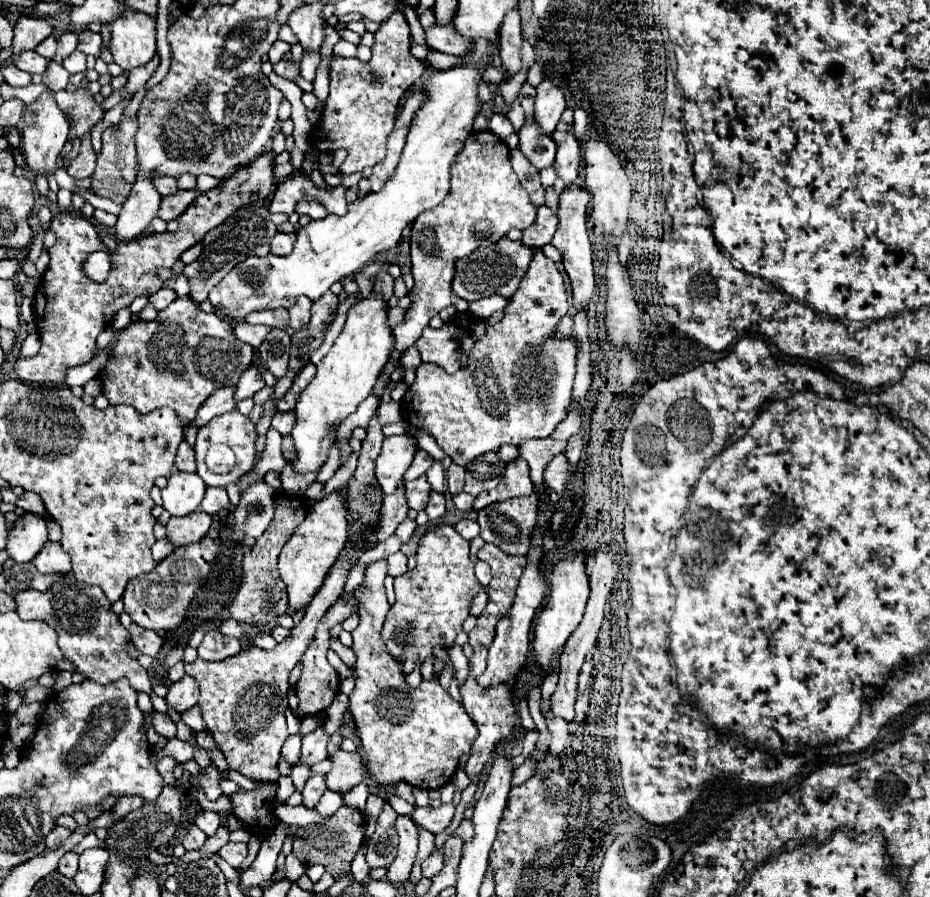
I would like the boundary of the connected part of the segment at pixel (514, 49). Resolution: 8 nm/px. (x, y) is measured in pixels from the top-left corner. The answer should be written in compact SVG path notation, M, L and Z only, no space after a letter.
M509 11L505 15L505 21L501 25L501 61L503 61L503 69L509 73L509 75L515 75L519 73L521 69L521 43L523 43L523 37L521 37L521 25L519 25L519 11Z

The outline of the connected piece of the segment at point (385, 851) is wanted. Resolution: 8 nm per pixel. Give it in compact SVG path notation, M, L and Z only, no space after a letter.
M385 803L377 819L377 829L367 841L367 863L369 867L389 867L397 855L397 833L395 833L397 813Z

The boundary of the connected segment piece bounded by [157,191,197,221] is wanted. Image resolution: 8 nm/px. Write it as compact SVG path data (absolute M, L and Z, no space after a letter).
M179 191L179 193L173 195L173 197L163 197L157 217L161 217L163 221L177 219L177 217L189 207L189 203L193 203L195 197L197 197L195 191Z

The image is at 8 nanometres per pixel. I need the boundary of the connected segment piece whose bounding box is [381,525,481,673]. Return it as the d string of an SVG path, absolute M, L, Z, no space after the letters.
M439 525L427 531L417 547L417 565L413 571L395 577L397 601L389 609L381 637L395 659L403 661L405 673L423 663L435 645L453 645L463 621L469 617L471 601L481 591L469 559L469 543L457 535L451 525Z

